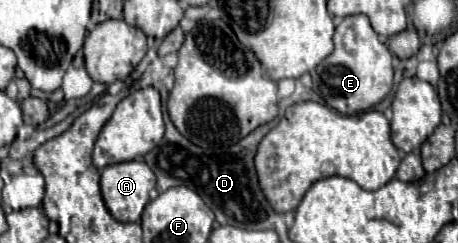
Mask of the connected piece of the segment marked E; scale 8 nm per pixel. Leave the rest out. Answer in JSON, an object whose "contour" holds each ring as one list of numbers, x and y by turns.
{"contour":[[347,16,333,34,335,50,317,66,319,96,341,114,355,114,379,104,393,88,393,56,371,28,367,16]]}

